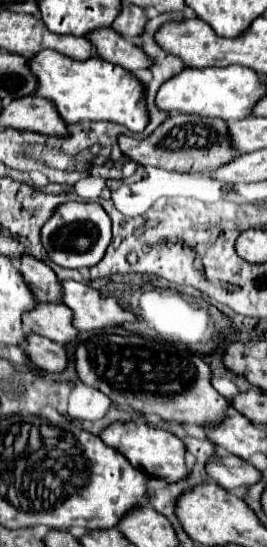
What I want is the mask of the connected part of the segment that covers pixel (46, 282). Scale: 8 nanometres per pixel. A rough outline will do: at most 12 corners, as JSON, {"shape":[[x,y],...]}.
{"shape":[[24,256],[22,276],[38,302],[62,302],[46,262]]}

